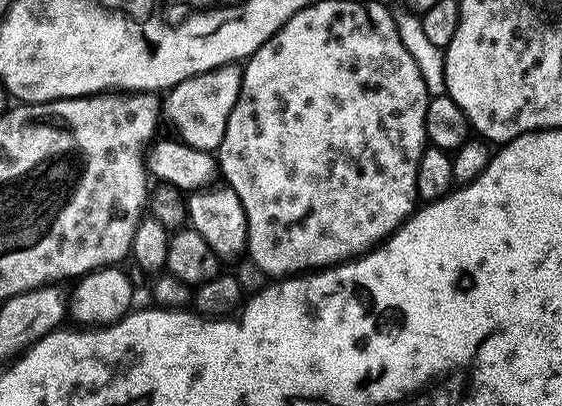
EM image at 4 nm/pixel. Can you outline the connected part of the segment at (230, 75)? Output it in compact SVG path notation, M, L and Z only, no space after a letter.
M222 64L207 72L190 76L181 80L169 89L167 100L164 100L164 116L178 127L177 135L183 144L196 150L213 153L224 138L224 130L228 126L228 114L232 114L232 106L236 106L236 98L242 85L243 65Z

